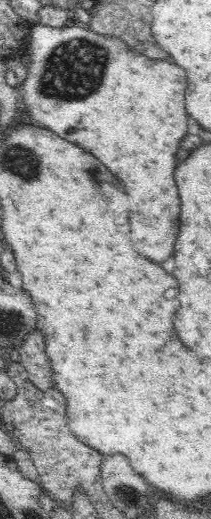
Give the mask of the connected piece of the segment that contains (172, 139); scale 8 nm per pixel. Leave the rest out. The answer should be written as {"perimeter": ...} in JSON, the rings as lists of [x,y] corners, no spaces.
{"perimeter":[[[42,22],[32,24],[28,41],[32,58],[26,78],[19,85],[19,99],[39,125],[83,147],[105,167],[109,167],[113,175],[117,175],[131,199],[131,241],[135,243],[135,249],[139,255],[155,263],[165,261],[171,257],[175,235],[179,233],[179,197],[173,173],[177,167],[179,143],[187,135],[187,113],[183,101],[187,87],[185,71],[169,61],[147,59],[131,51],[125,42],[113,37],[101,37],[83,25],[55,28]]]}

